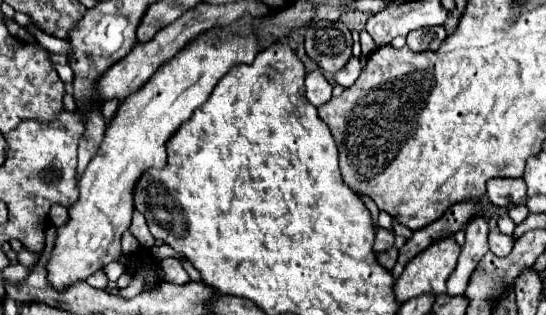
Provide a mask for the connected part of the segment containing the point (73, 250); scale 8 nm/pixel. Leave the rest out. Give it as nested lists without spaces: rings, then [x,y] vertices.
[[[245,16],[227,28],[217,28],[201,34],[199,38],[191,40],[183,50],[179,50],[165,66],[161,66],[155,76],[137,92],[133,92],[125,102],[121,102],[115,118],[109,122],[105,130],[103,144],[99,146],[97,154],[85,168],[81,180],[79,180],[79,198],[69,206],[69,220],[57,228],[55,234],[55,244],[51,250],[51,258],[47,262],[47,282],[57,290],[63,292],[69,288],[69,284],[83,282],[87,280],[93,272],[103,268],[105,264],[117,260],[123,250],[121,250],[121,236],[131,224],[131,214],[133,214],[133,186],[139,180],[139,176],[147,168],[163,168],[167,164],[167,152],[165,152],[165,142],[173,136],[177,126],[181,122],[189,120],[191,114],[209,98],[209,92],[215,88],[215,84],[237,64],[251,62],[259,54],[259,42],[257,36],[251,30],[253,22],[261,22],[263,18],[251,18]]]

